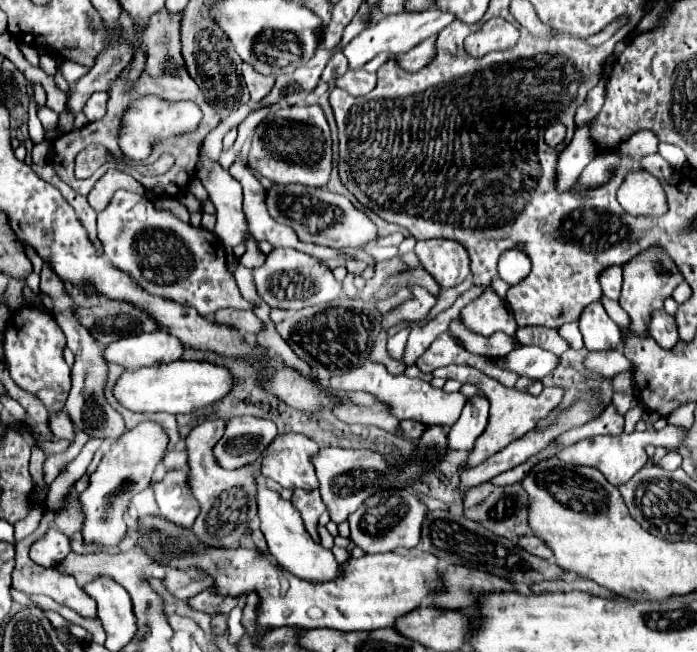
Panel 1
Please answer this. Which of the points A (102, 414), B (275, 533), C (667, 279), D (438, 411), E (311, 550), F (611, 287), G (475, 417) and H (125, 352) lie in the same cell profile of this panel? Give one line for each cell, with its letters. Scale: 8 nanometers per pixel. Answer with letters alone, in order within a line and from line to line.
A
B E
C
D
F
G
H

